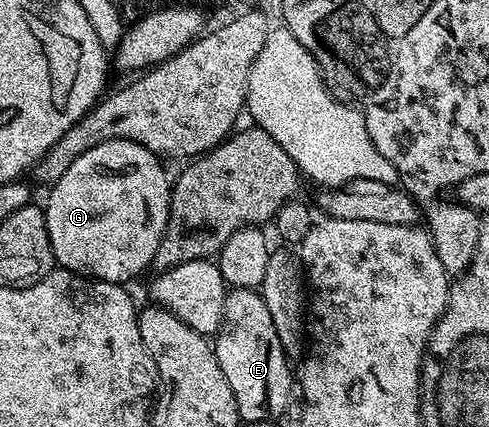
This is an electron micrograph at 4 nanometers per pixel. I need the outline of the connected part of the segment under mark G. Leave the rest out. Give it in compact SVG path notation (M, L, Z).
M106 140L101 146L93 146L93 150L85 150L48 191L51 193L47 196L45 211L56 265L78 276L121 285L150 269L169 218L173 187L169 176L167 180L166 170L159 164L162 164L160 157L154 152L128 140Z

